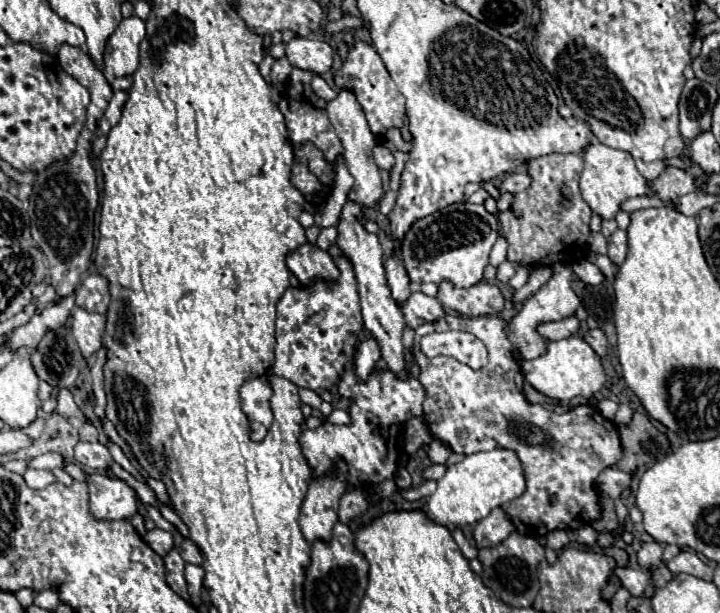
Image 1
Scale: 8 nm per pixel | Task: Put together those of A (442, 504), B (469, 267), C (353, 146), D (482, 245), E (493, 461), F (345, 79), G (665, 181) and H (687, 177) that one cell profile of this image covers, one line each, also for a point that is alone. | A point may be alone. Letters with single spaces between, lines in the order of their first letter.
A E
B D
C
F
G H

